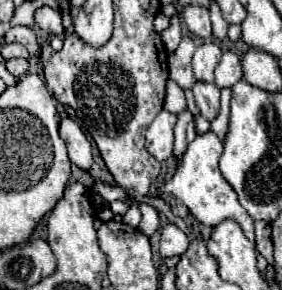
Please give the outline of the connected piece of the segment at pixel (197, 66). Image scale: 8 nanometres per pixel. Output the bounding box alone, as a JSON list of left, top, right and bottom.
[192,41,222,83]

